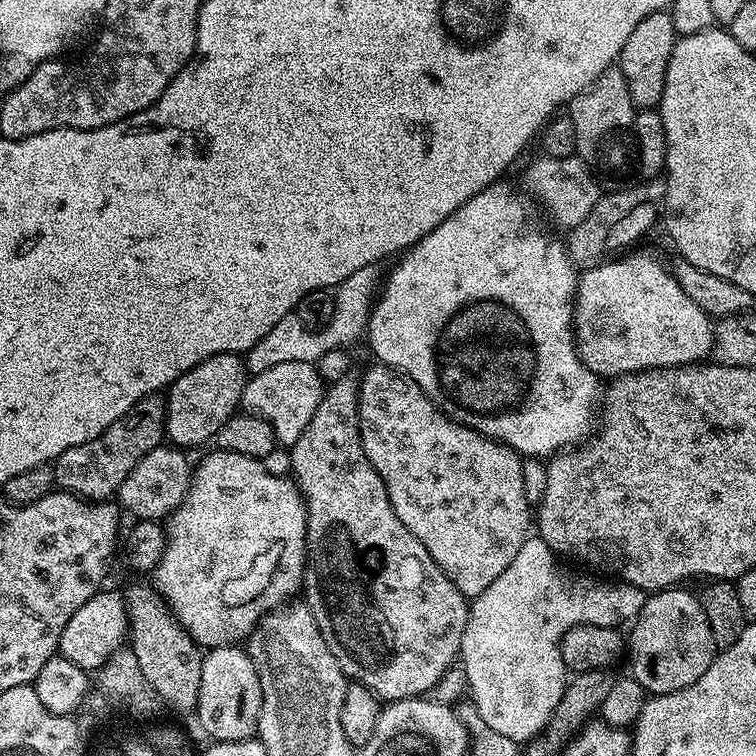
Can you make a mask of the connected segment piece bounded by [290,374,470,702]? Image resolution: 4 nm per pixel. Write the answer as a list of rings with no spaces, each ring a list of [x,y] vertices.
[[[349,374],[331,381],[324,389],[324,397],[322,402],[318,402],[318,410],[314,410],[314,418],[310,418],[310,426],[306,426],[306,430],[302,430],[302,434],[298,434],[298,438],[290,445],[292,452],[292,472],[291,479],[295,480],[296,487],[300,489],[300,495],[304,498],[304,503],[308,506],[306,514],[306,550],[307,556],[304,557],[304,583],[302,585],[302,596],[308,605],[308,609],[314,614],[314,618],[318,621],[326,621],[326,626],[321,627],[320,633],[326,642],[326,646],[330,650],[330,654],[334,654],[334,658],[340,664],[349,681],[366,686],[381,701],[391,702],[393,700],[408,700],[412,696],[424,696],[444,675],[448,672],[448,667],[452,663],[457,663],[460,655],[460,643],[462,642],[462,634],[466,630],[466,622],[468,621],[469,601],[460,593],[458,586],[454,586],[454,582],[450,582],[450,578],[438,566],[438,562],[434,562],[434,558],[430,558],[430,550],[426,550],[426,546],[422,546],[422,542],[418,542],[418,538],[414,538],[414,534],[410,534],[410,530],[406,530],[406,526],[402,526],[402,521],[398,518],[398,514],[394,514],[394,506],[390,506],[390,498],[386,494],[386,486],[382,482],[382,478],[378,478],[378,470],[374,470],[374,466],[370,466],[370,458],[366,458],[366,450],[362,446],[362,438],[360,437],[360,381],[355,375]]]

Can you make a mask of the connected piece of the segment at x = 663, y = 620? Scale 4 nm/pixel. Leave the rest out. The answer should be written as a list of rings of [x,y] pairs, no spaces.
[[[673,586],[651,593],[636,619],[631,621],[630,676],[644,687],[645,693],[661,696],[682,690],[690,686],[690,682],[698,682],[698,678],[706,674],[718,651],[699,595],[695,591],[687,592],[686,589],[684,586]]]

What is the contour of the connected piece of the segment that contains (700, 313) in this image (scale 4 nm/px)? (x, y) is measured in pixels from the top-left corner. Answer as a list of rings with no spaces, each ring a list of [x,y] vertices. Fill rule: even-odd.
[[[635,252],[628,254],[633,256],[613,258],[579,273],[574,301],[574,331],[581,362],[601,378],[615,378],[631,372],[682,368],[707,361],[708,351],[712,348],[713,317],[705,314],[702,306],[686,295],[686,290],[682,290],[667,267],[663,268],[648,252]]]

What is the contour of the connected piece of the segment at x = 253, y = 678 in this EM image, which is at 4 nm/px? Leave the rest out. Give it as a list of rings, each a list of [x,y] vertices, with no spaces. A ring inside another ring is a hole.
[[[240,646],[227,648],[210,648],[204,652],[202,662],[202,686],[198,686],[198,702],[194,716],[200,719],[200,724],[217,740],[251,740],[257,735],[256,727],[262,710],[262,686],[260,675],[247,651]]]

